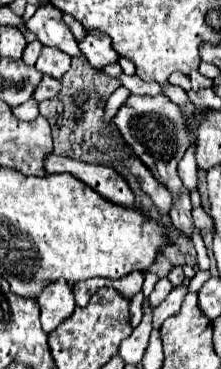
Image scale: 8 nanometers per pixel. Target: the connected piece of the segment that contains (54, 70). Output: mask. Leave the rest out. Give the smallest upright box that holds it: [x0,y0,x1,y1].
[35,46,71,78]

